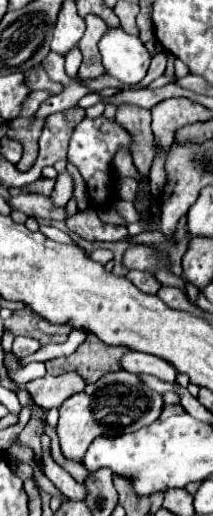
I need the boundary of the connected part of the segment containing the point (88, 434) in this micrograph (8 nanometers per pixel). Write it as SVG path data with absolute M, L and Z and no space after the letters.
M115 371L101 377L97 383L87 385L81 393L71 395L59 407L57 435L61 441L61 451L71 461L81 461L85 449L97 435L123 435L133 433L155 419L159 419L163 409L163 395L149 389L141 379L127 371Z

